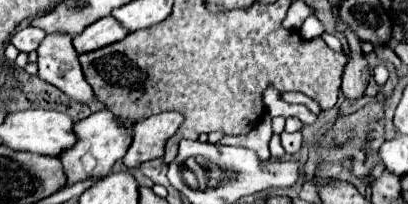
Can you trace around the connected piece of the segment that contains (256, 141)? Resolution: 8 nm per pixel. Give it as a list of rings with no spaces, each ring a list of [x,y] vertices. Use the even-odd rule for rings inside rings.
[[[263,114],[259,124],[249,130],[247,134],[241,136],[223,136],[215,144],[229,144],[229,146],[245,146],[245,148],[255,148],[261,160],[269,160],[269,138],[273,136],[271,132],[271,116]]]

